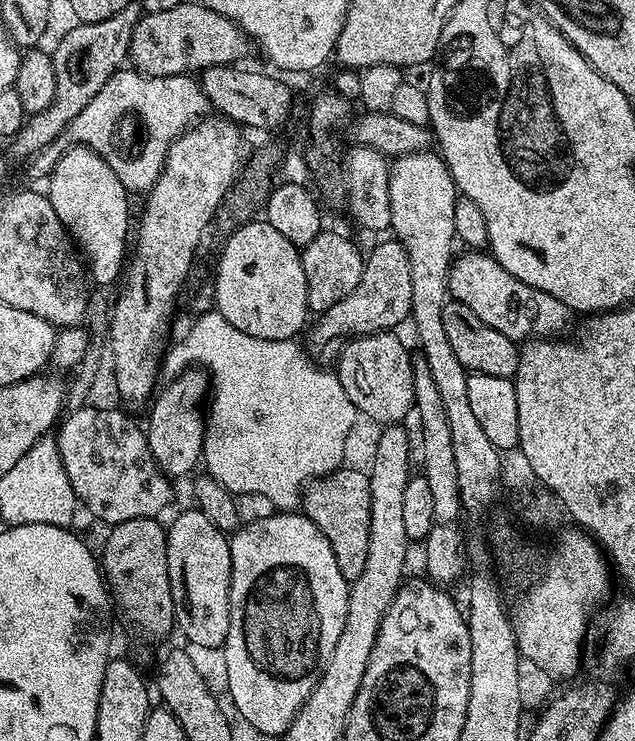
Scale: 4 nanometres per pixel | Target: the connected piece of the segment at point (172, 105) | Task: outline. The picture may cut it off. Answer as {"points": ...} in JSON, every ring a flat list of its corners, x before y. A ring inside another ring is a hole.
{"points":[[121,70,110,77,106,86,102,86,102,90,94,94,94,99,74,117,66,136,67,139,72,139,73,145,89,148,102,156,110,170,118,174,118,182,122,182,129,194,147,194,166,162,168,147,173,140,177,140,185,128,201,119,209,108,206,94,191,75,146,76,135,70],[131,112,136,112,141,126,144,127,144,141,140,144,140,153,127,160,112,151,115,150,116,144,118,145,116,123]]}

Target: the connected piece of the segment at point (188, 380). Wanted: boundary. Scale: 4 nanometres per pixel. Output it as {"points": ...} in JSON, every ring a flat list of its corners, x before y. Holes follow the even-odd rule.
{"points":[[184,374,173,379,169,383,172,385,164,393,161,391,151,401,152,413,148,416,148,424,146,423,150,454,157,466,169,478,188,475,191,477,197,471,197,469,195,470,196,464,198,468,204,454,204,430,206,427,204,407,206,397,210,392,210,380,204,374,188,375,192,374],[200,407,202,408,200,409]]}

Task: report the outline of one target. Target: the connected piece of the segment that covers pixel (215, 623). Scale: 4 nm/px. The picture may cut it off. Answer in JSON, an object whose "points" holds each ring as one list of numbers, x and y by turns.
{"points":[[189,506,185,512,176,516,176,521,167,525,168,541,166,542,166,566,170,574,170,594,174,598,176,628,192,644,200,648,223,649,230,630,230,540,206,514,195,506]]}

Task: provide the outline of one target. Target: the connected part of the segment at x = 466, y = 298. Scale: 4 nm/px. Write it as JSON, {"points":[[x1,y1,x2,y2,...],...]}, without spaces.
{"points":[[468,250,463,254,465,256,457,255,448,269,448,294,451,299,462,302,462,306,470,306,486,326,494,326,498,334,506,334,506,338,517,342,527,341,531,336,560,338,567,333,564,331,571,326,574,313,558,302,558,298,526,286,526,282,514,278,514,274,490,254,480,250]]}

